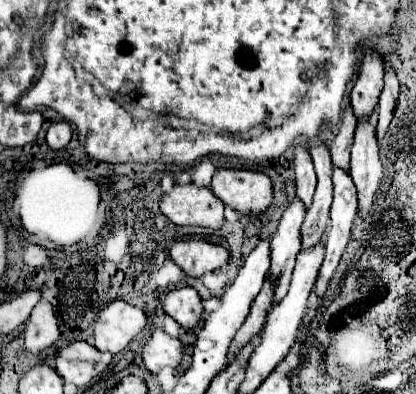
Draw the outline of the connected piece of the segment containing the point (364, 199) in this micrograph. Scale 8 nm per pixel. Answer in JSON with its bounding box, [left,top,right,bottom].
[350,117,382,219]

